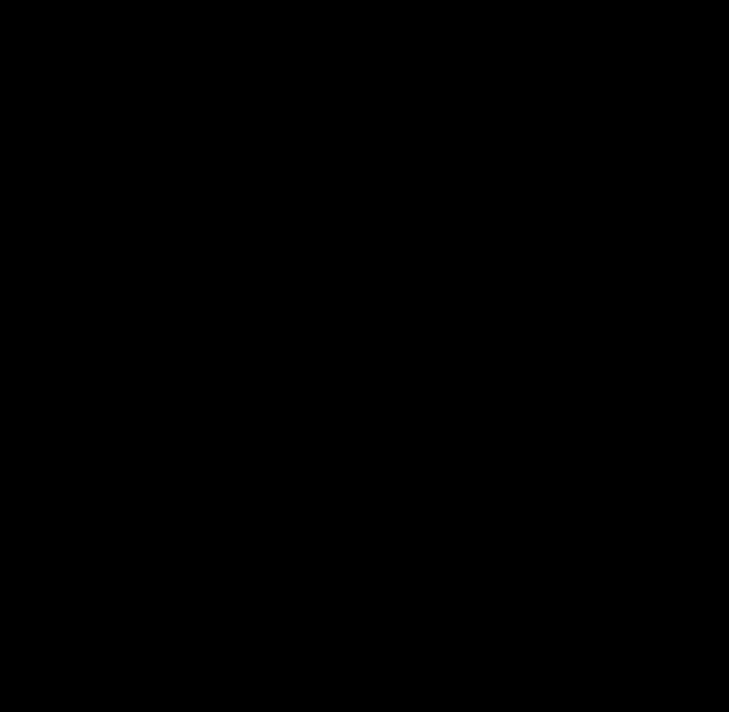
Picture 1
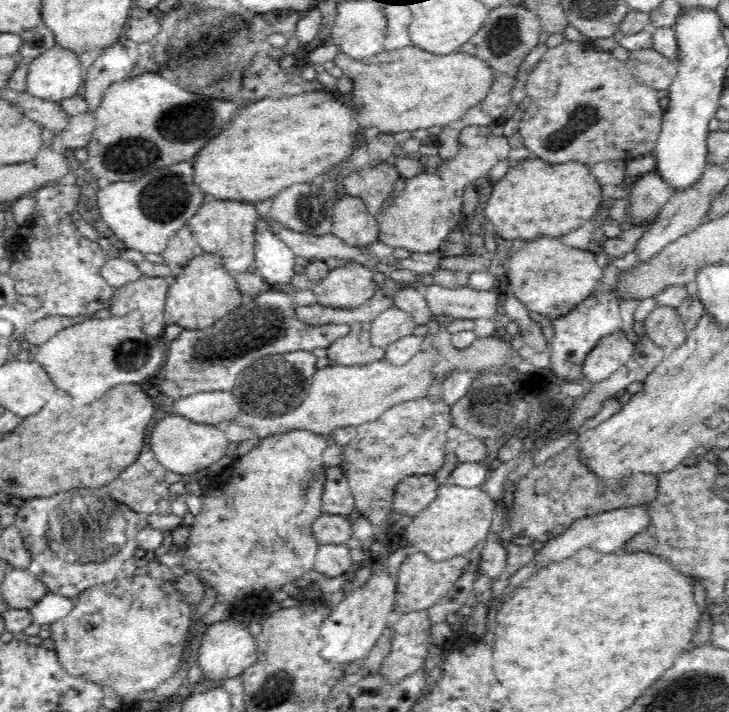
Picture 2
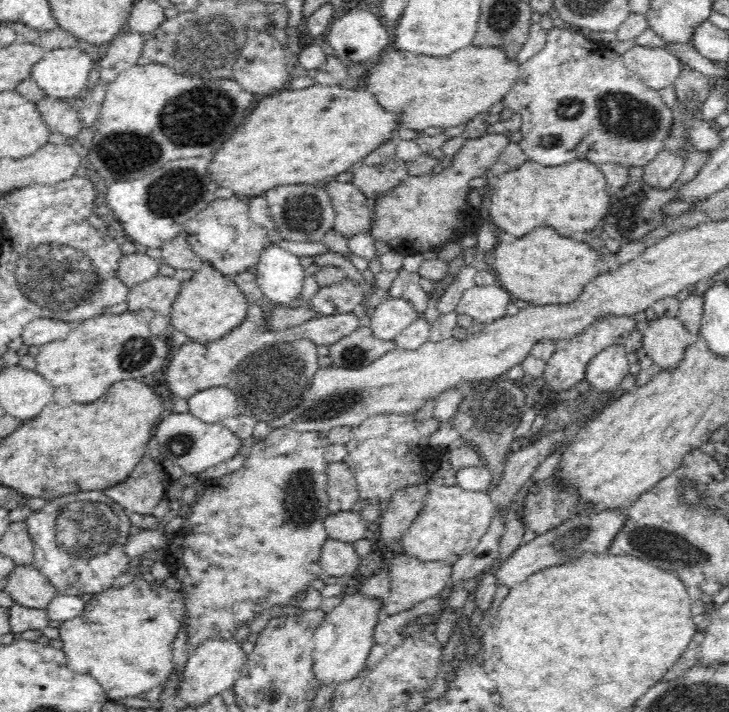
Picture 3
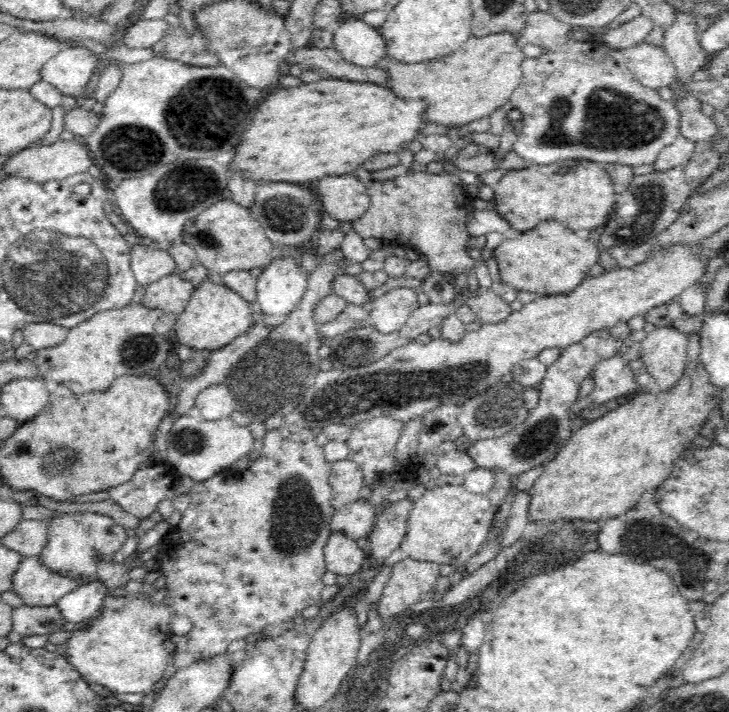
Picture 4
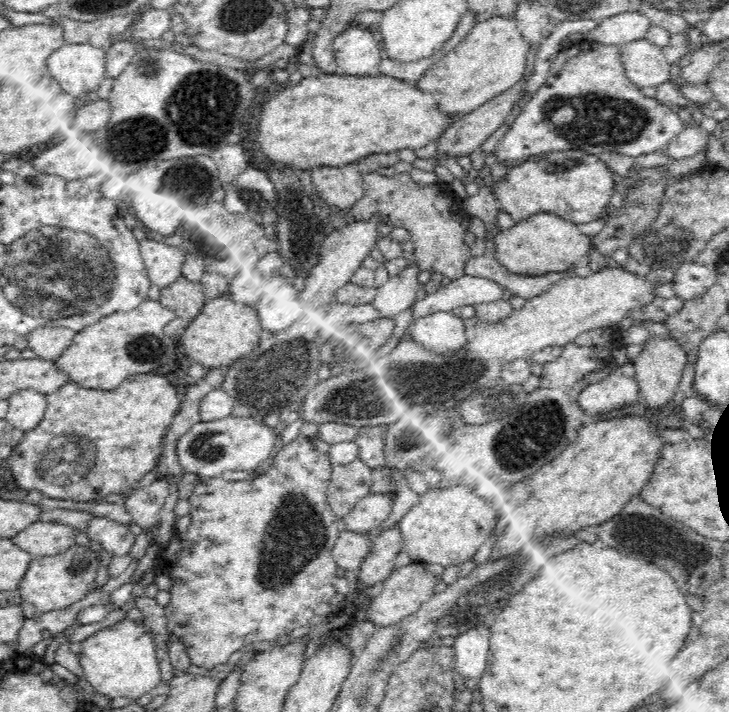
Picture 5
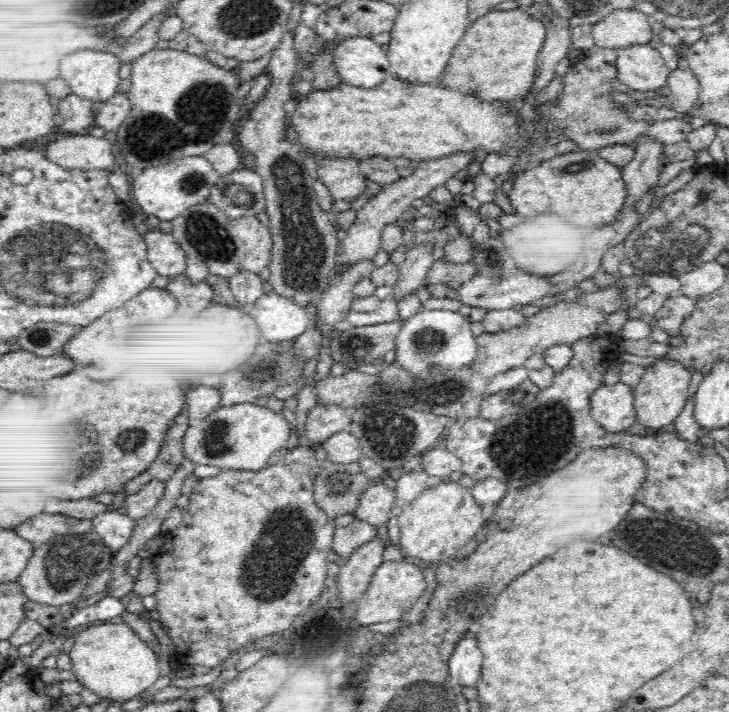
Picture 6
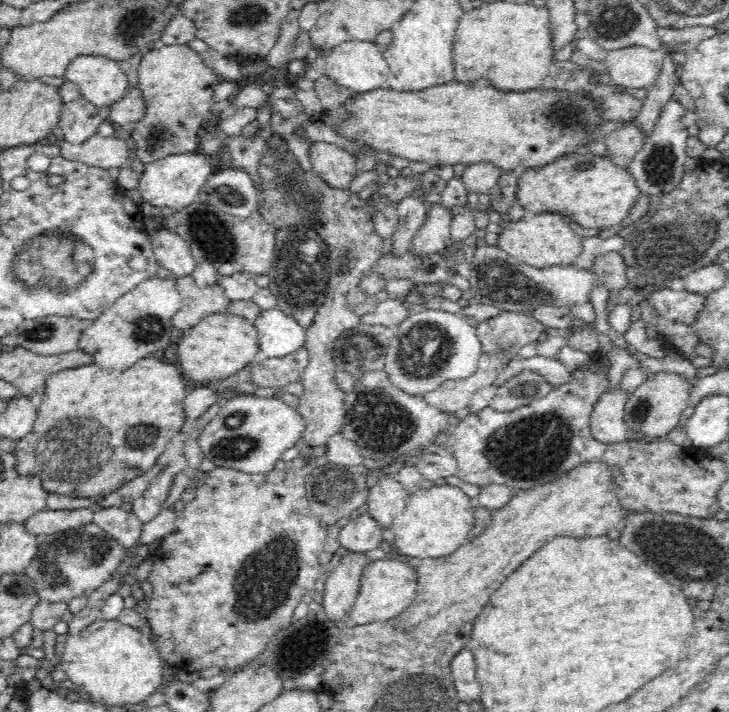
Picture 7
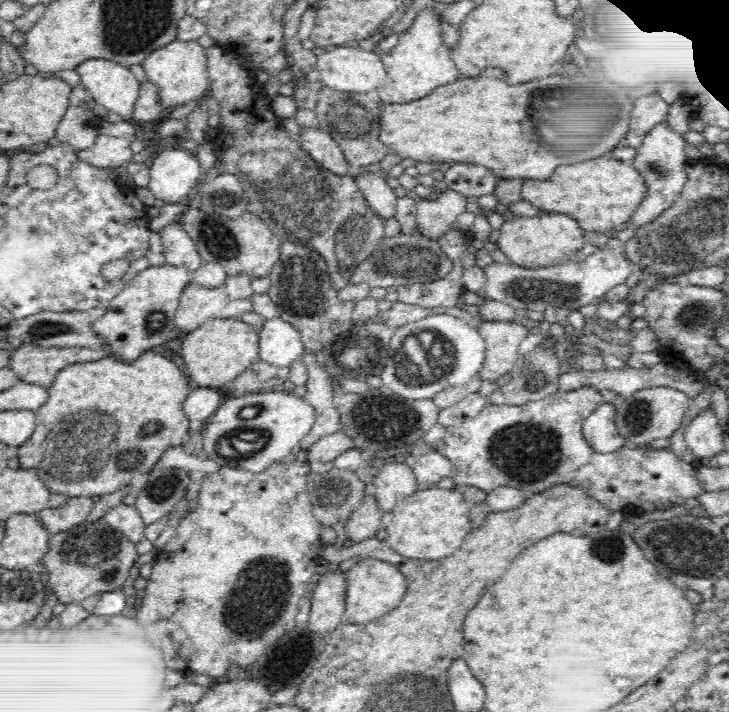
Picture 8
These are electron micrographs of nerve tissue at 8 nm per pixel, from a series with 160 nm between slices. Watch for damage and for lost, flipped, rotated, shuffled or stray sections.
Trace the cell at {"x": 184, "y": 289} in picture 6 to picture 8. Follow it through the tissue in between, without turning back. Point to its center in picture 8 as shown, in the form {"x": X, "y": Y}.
{"x": 198, "y": 305}

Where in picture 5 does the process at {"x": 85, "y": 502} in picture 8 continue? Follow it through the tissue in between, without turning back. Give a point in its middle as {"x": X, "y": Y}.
{"x": 41, "y": 539}

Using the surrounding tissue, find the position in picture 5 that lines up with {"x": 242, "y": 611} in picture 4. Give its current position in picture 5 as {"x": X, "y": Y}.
{"x": 246, "y": 615}

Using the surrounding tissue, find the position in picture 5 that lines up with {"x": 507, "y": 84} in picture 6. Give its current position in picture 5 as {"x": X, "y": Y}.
{"x": 503, "y": 80}

